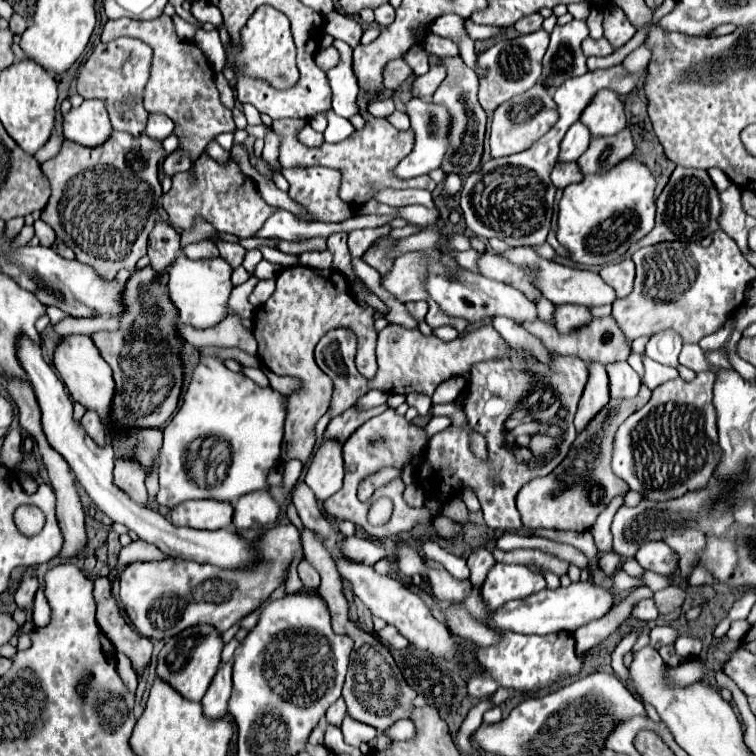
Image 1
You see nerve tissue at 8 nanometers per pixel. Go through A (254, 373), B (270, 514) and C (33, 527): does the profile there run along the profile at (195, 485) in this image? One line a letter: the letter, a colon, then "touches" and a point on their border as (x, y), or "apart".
A: touches (253, 380)
B: touches (250, 492)
C: apart

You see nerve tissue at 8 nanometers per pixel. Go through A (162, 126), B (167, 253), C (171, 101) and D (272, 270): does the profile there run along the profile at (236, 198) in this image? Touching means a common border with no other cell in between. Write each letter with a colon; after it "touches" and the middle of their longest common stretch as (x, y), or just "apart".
A: apart
B: touches (171, 224)
C: touches (198, 158)
D: apart

